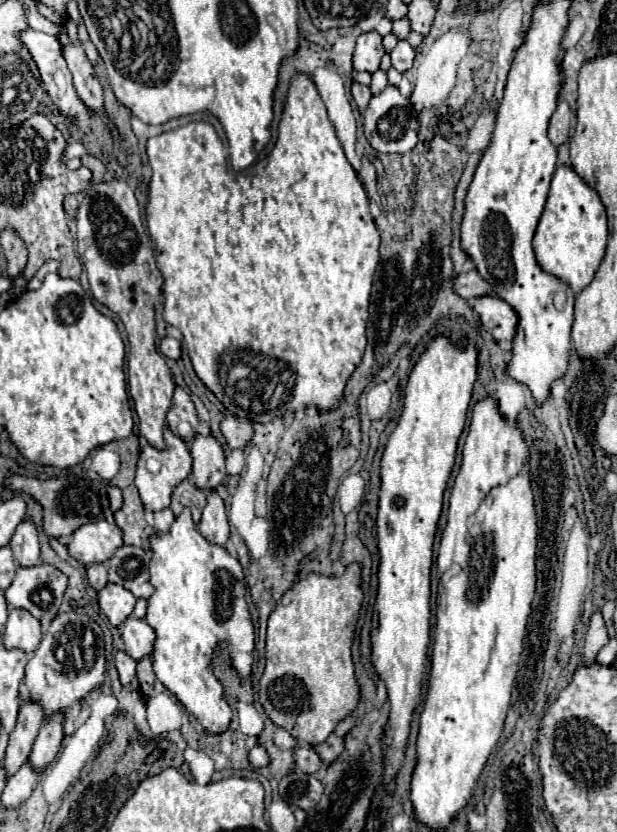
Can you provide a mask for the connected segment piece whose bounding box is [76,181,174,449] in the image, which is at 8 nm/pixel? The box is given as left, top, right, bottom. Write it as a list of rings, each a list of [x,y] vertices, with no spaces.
[[[102,181],[102,183],[90,183],[90,187],[84,191],[84,199],[76,213],[76,251],[86,267],[88,283],[94,299],[102,305],[106,305],[110,311],[114,311],[120,321],[126,327],[130,353],[128,353],[128,393],[134,403],[134,409],[138,413],[138,427],[140,435],[146,437],[146,441],[156,447],[164,449],[164,425],[166,425],[166,411],[172,405],[172,393],[174,393],[174,379],[172,373],[164,361],[164,357],[156,351],[156,323],[154,323],[154,307],[150,303],[150,297],[144,293],[160,293],[162,289],[162,275],[154,261],[154,249],[150,247],[150,237],[146,235],[146,229],[140,219],[140,207],[136,201],[134,191],[126,181]]]

